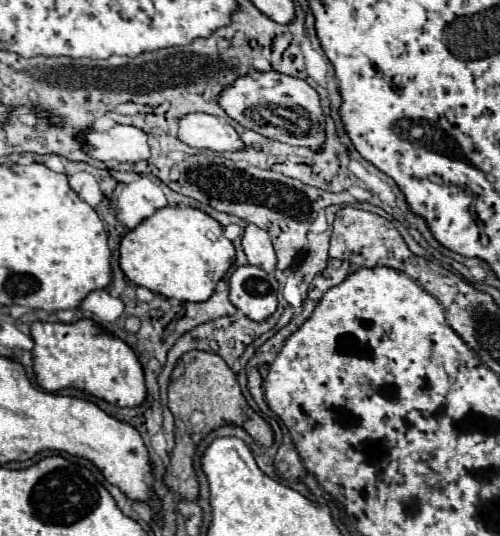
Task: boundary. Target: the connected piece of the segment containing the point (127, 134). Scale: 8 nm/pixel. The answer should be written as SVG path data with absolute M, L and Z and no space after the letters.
M114 125L108 131L98 131L94 127L76 135L86 143L86 151L90 151L92 159L98 161L128 161L136 163L150 157L150 149L146 143L146 133L130 127L130 125Z

